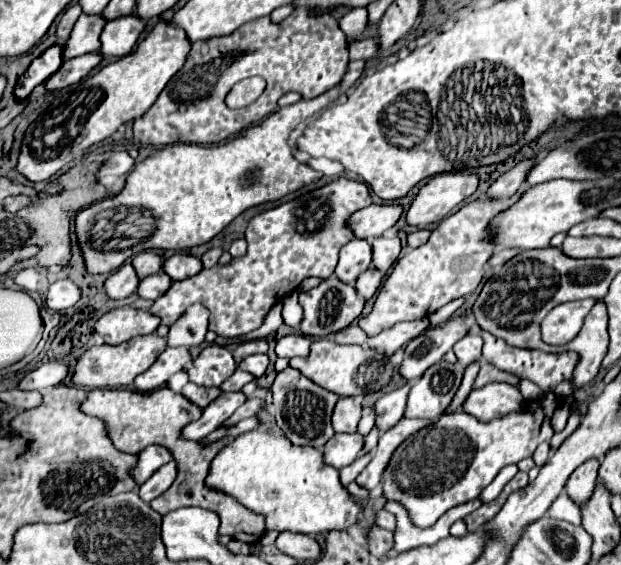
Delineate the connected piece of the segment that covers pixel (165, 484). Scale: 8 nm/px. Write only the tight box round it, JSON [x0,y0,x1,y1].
[140,461,178,503]

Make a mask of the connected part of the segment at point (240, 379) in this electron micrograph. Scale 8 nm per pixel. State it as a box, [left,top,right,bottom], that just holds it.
[222,369,254,391]

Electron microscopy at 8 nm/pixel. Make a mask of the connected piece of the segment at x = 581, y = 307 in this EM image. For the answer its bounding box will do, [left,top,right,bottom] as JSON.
[540,299,596,345]

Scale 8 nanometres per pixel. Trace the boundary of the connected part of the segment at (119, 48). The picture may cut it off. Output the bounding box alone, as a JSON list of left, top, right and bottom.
[100,15,146,57]

